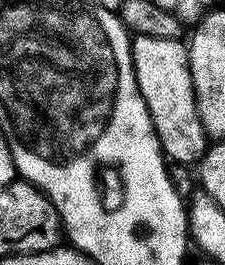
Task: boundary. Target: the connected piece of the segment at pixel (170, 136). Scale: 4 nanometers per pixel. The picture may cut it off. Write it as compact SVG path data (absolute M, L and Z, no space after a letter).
M134 36L130 57L134 63L138 89L150 111L163 153L178 164L197 165L206 155L208 137L198 117L187 45L181 39Z

